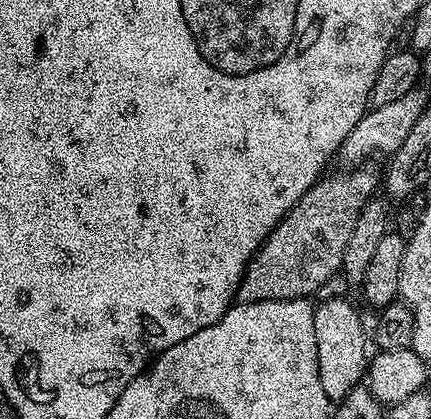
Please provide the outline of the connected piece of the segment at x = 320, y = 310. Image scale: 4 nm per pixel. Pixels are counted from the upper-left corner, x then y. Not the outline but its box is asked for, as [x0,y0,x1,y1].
[314,299,368,401]

